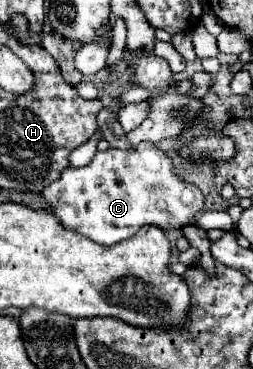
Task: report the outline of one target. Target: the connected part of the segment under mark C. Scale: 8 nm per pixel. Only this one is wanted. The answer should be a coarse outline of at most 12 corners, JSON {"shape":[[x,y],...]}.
{"shape":[[151,142],[97,152],[43,196],[105,246],[203,208]]}

